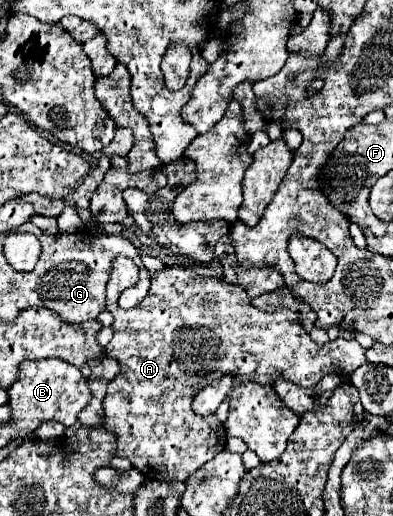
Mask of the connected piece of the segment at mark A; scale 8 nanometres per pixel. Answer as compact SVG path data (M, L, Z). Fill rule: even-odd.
M166 266L164 270L150 274L150 282L152 282L152 284L150 284L148 296L146 296L138 306L128 308L128 310L121 308L116 300L114 300L114 302L108 302L108 294L106 294L106 309L112 314L114 319L112 323L114 338L112 338L110 344L106 346L106 356L118 360L118 364L120 364L120 374L108 384L108 394L106 394L106 398L104 398L104 426L106 426L110 432L114 432L116 438L118 438L116 456L128 458L128 460L132 462L132 466L134 466L136 470L140 470L140 472L142 472L146 478L150 478L150 480L158 480L158 482L180 480L180 482L186 482L188 476L192 476L200 466L204 466L208 460L212 460L218 452L222 452L222 450L226 448L226 432L224 432L224 428L222 428L222 422L220 422L216 416L198 416L198 414L192 412L192 408L190 408L190 398L194 398L196 392L198 392L198 390L194 388L194 384L200 382L200 380L204 380L204 376L200 376L200 374L188 374L188 372L192 372L192 370L208 370L210 376L212 376L212 380L218 380L218 378L222 378L224 374L240 376L242 381L247 379L258 382L258 384L262 384L262 386L270 386L270 388L274 386L276 378L284 378L284 380L288 380L288 382L292 382L292 384L298 384L298 386L302 386L302 388L312 388L312 386L316 386L328 372L330 372L330 374L340 374L340 370L344 370L346 374L352 374L360 364L366 362L366 358L364 358L364 348L362 348L356 340L338 338L338 340L332 340L332 342L328 342L328 344L324 344L324 346L318 346L316 342L310 340L310 336L308 336L306 330L302 328L300 320L296 318L296 312L292 312L292 310L288 310L288 308L278 308L278 310L272 312L272 314L270 314L270 312L262 312L262 310L258 310L258 308L254 308L254 306L250 304L250 296L246 294L246 290L244 290L242 286L228 284L228 282L216 280L216 278L204 278L204 276L198 276L196 272L192 272L192 270L188 270L188 268L182 268L182 266Z

